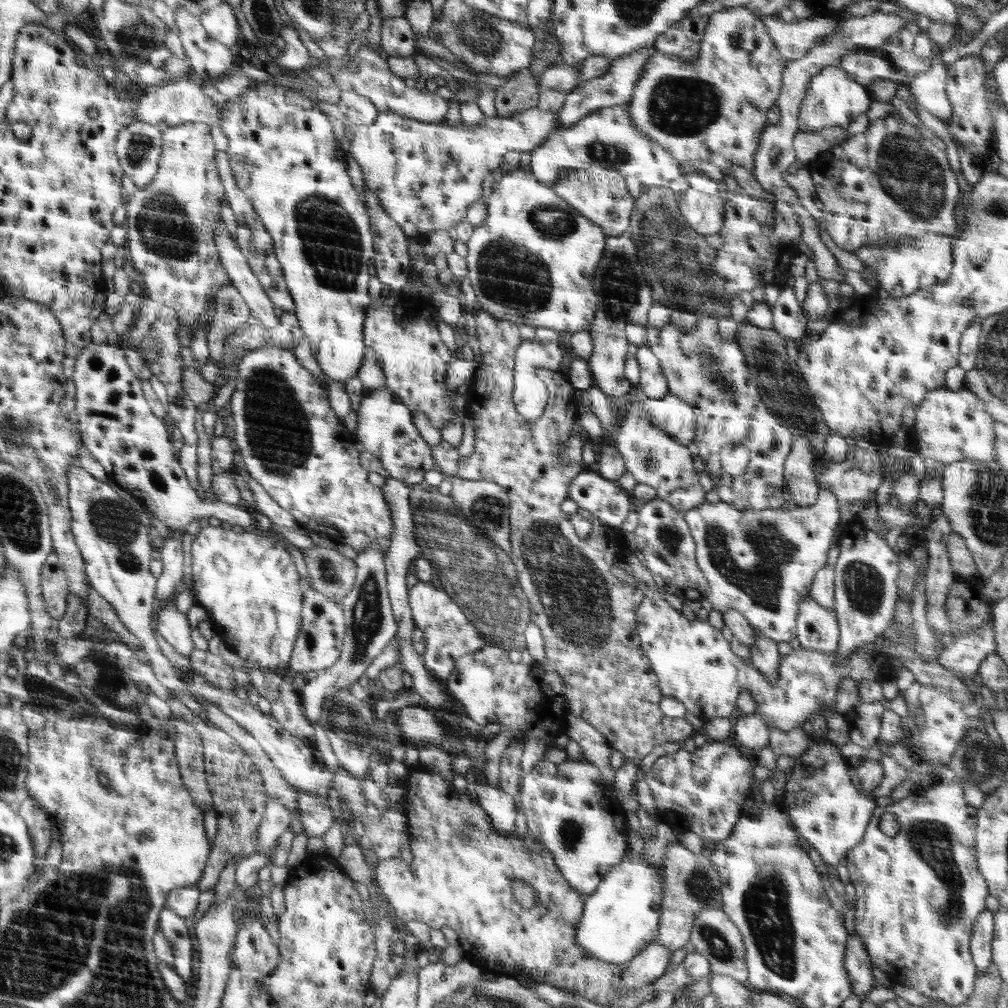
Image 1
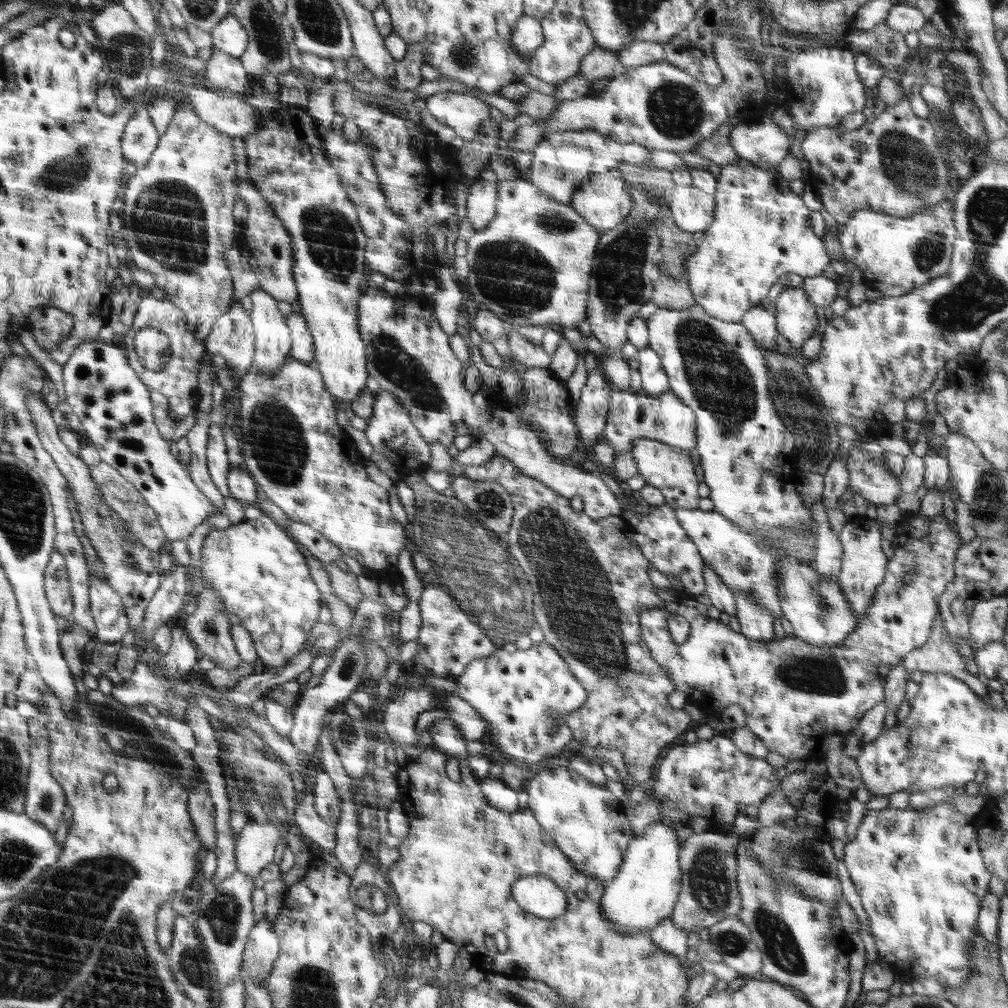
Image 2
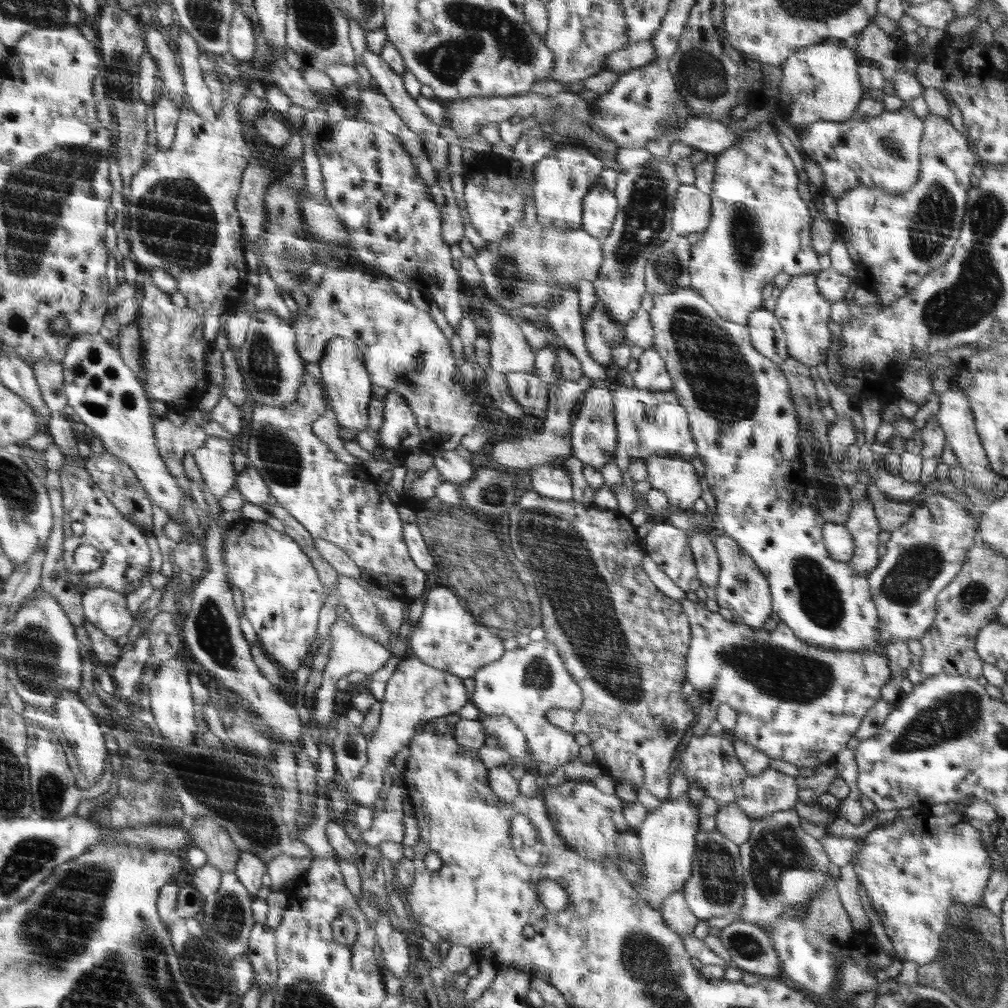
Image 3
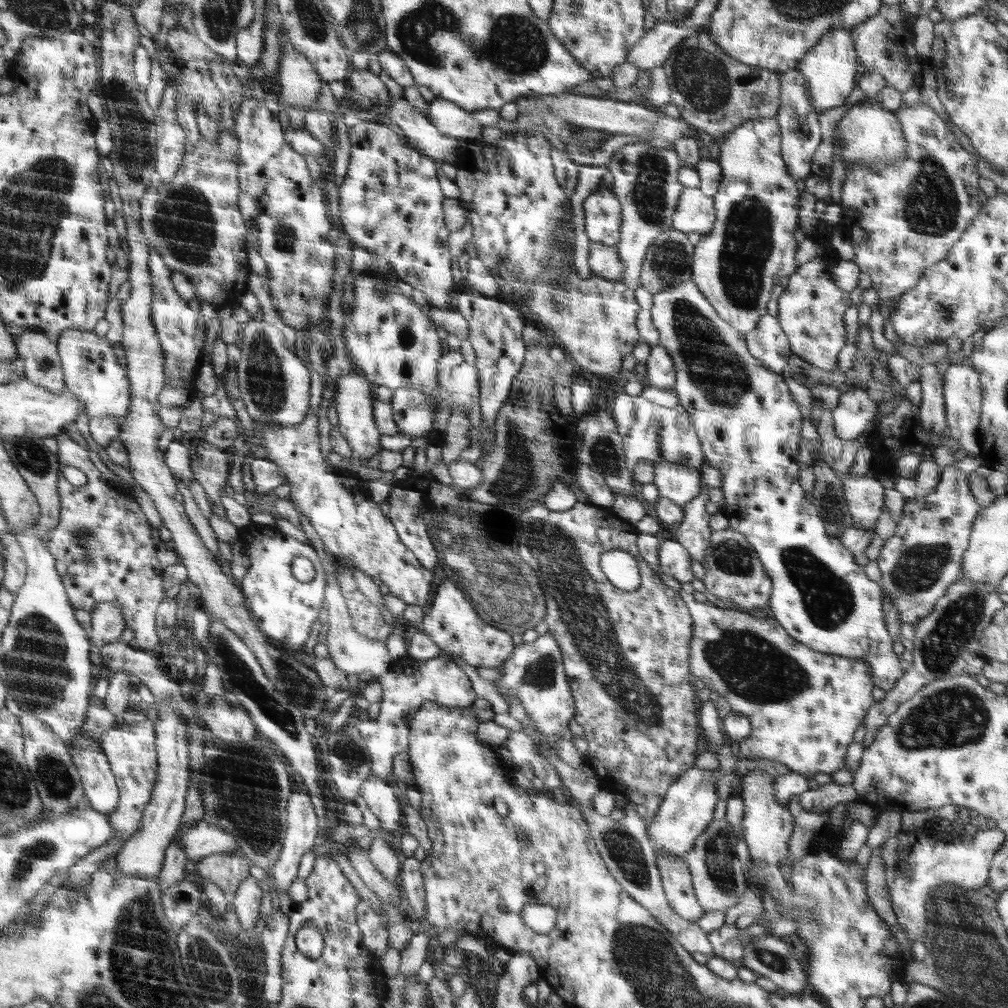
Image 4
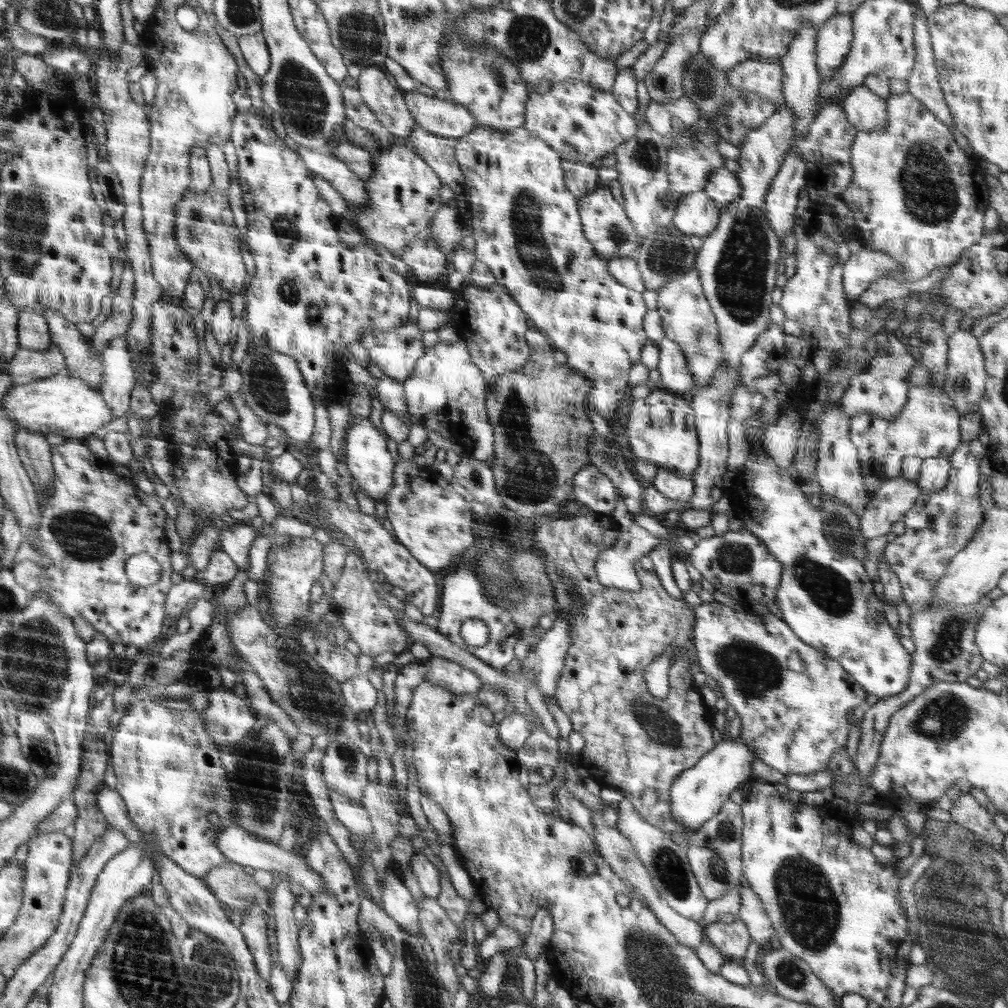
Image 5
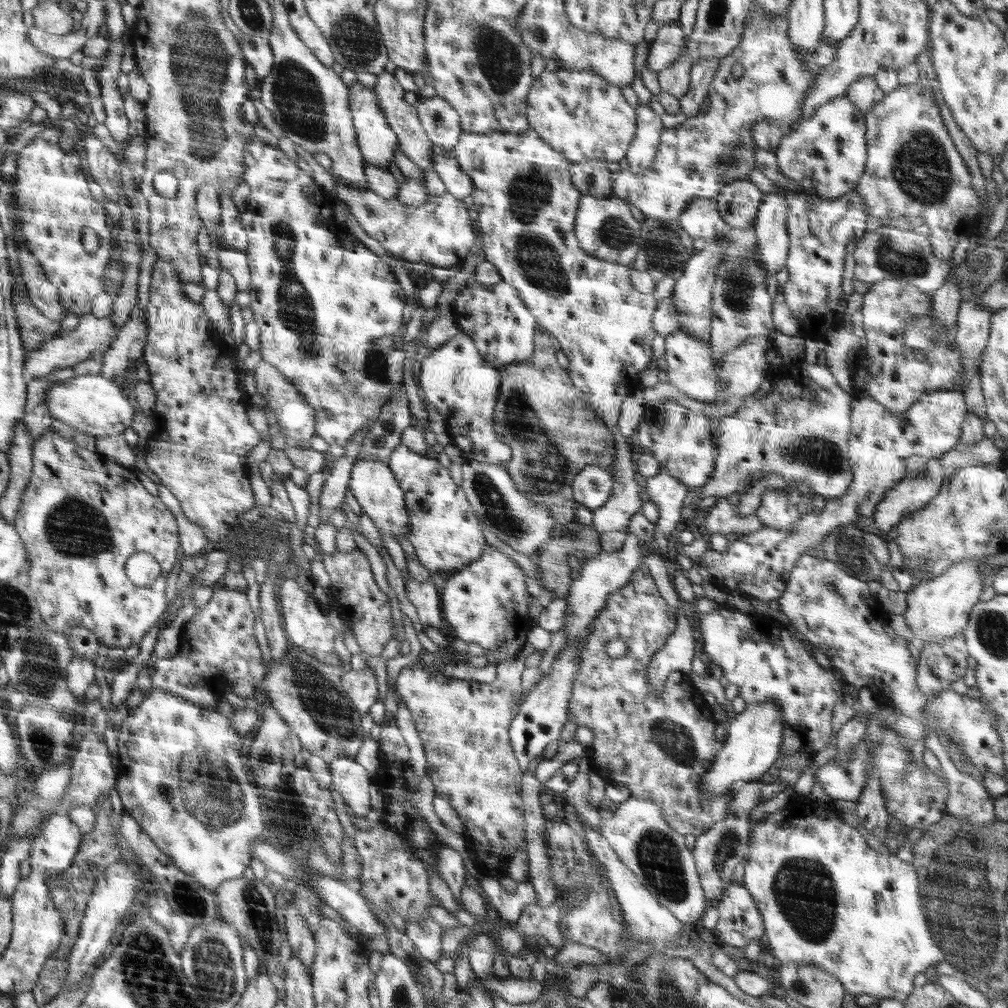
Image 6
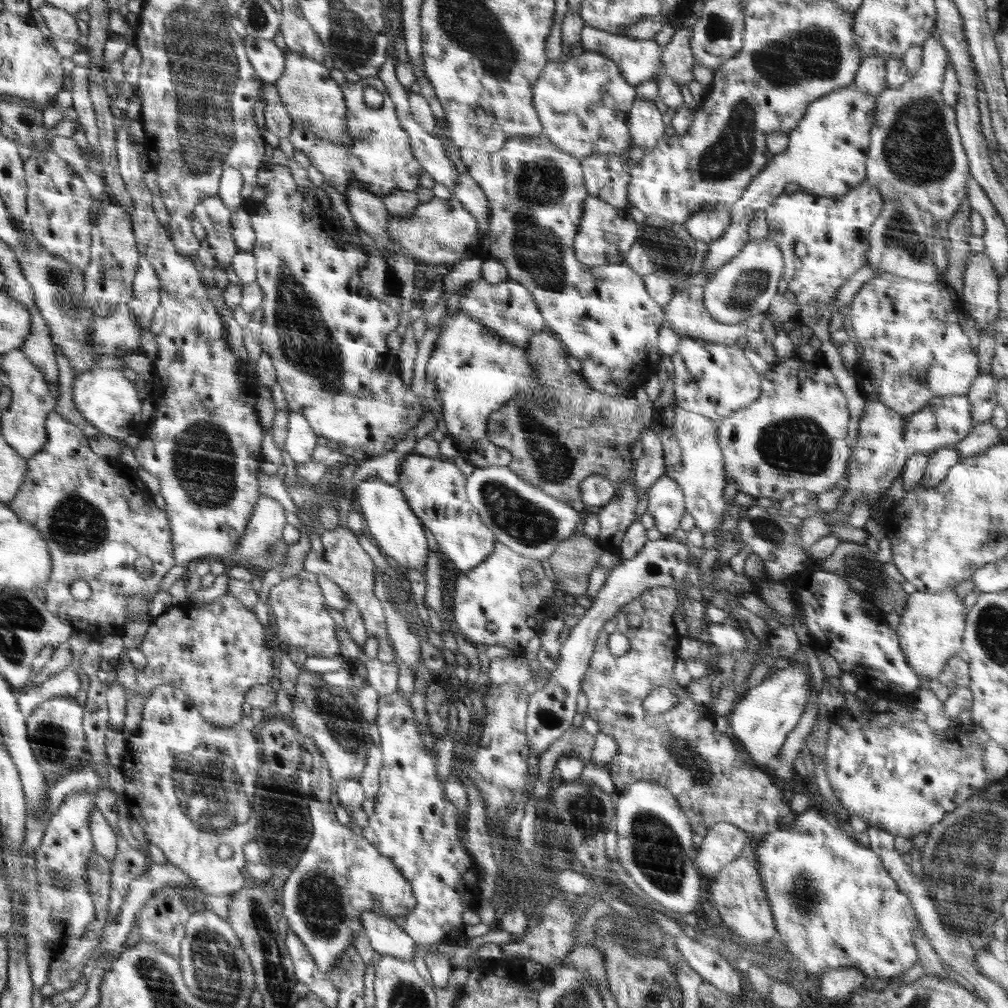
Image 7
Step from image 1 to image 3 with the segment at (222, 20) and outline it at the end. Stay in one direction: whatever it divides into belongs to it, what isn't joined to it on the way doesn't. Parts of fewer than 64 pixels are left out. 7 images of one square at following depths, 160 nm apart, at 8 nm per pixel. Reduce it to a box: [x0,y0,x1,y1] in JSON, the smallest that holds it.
[228,8,256,61]

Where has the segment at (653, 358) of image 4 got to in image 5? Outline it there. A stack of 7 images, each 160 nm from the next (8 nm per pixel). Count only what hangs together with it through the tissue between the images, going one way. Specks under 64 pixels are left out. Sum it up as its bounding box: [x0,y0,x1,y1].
[657,337,693,395]

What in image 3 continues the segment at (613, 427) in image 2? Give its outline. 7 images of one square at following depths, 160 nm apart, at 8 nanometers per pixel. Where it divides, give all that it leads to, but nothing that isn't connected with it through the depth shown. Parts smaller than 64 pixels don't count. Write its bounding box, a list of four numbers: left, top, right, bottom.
[613,384,697,527]

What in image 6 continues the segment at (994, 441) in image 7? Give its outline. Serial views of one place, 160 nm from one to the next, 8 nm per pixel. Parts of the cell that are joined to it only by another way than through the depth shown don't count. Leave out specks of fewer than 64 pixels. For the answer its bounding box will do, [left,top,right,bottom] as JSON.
[939,437,1004,483]

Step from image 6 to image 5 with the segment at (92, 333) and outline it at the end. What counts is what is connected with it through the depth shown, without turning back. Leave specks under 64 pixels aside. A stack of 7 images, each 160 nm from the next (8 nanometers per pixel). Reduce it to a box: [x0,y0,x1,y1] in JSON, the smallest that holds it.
[7,340,65,385]

